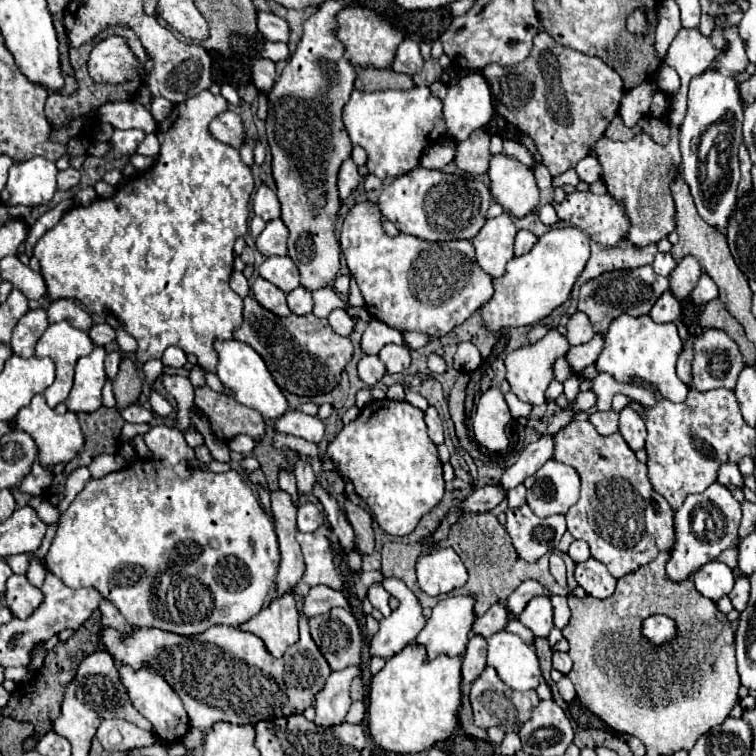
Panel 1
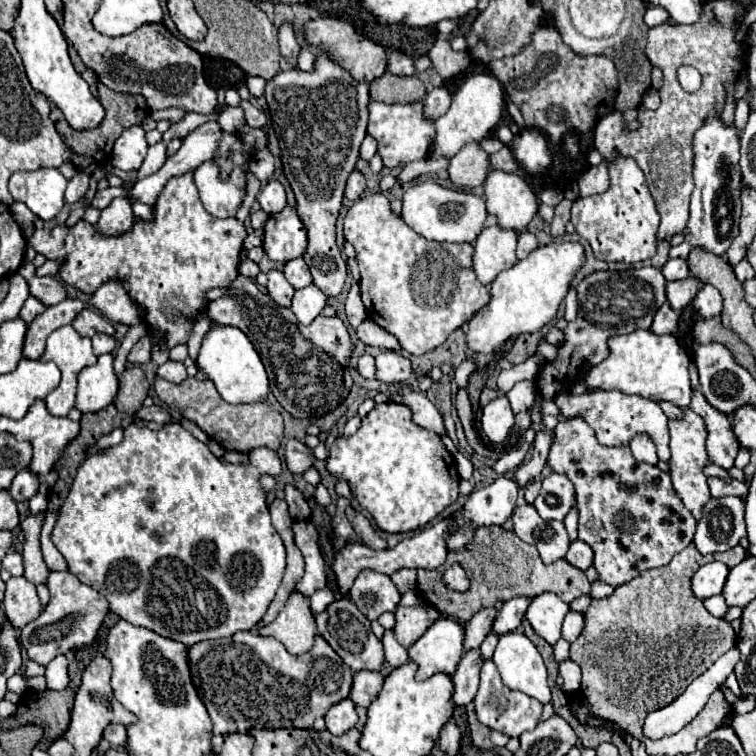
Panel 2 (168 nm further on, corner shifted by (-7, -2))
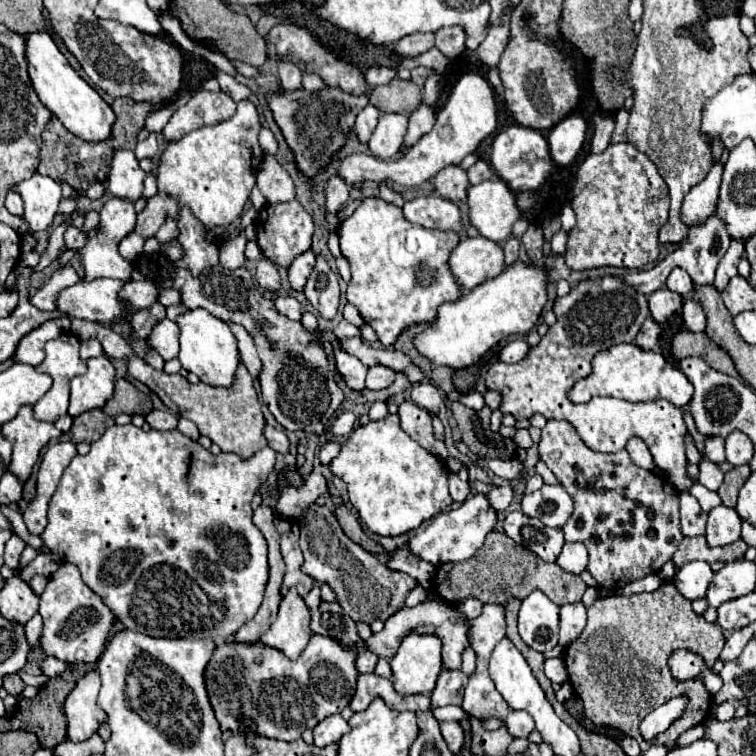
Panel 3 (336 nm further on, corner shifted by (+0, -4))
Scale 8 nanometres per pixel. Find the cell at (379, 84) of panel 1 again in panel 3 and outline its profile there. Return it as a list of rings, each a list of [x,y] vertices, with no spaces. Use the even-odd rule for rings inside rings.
[[[393,78],[389,84],[377,86],[369,94],[369,102],[381,112],[399,112],[411,114],[421,104],[421,88],[411,80]]]

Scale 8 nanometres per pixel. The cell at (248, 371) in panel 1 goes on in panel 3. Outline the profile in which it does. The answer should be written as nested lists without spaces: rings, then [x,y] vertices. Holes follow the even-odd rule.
[[[195,308],[187,310],[185,314],[179,314],[175,324],[179,326],[179,362],[185,370],[197,374],[201,382],[211,384],[211,386],[231,386],[235,378],[235,366],[239,362],[239,350],[237,350],[237,340],[229,326],[215,318],[211,312],[205,308]]]

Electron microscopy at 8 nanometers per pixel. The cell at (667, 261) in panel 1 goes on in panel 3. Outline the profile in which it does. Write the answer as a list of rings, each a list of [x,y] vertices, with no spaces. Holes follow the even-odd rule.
[[[675,268],[671,270],[669,278],[667,278],[667,288],[681,294],[681,296],[689,296],[689,292],[693,290],[693,282],[691,282],[691,276],[681,270],[681,268]]]

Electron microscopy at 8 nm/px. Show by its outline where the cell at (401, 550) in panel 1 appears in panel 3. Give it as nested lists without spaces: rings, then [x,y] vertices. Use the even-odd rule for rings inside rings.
[[[491,530],[483,548],[479,548],[469,560],[463,562],[447,562],[439,566],[435,578],[435,592],[447,600],[449,604],[459,604],[465,598],[477,598],[481,602],[505,604],[511,596],[523,600],[533,590],[541,590],[549,596],[557,606],[579,602],[587,584],[577,576],[561,570],[557,564],[549,564],[541,560],[531,550],[515,544],[507,534]]]

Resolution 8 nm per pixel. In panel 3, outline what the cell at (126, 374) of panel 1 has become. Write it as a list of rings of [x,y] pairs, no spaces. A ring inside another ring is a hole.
[[[119,378],[115,382],[115,394],[111,400],[107,400],[107,404],[103,406],[103,412],[107,416],[117,416],[117,414],[149,414],[151,412],[151,400],[149,396],[145,396],[143,392],[139,392],[129,380]]]

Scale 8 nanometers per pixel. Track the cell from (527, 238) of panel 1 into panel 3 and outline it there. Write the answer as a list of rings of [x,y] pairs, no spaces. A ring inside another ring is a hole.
[[[509,238],[509,240],[505,242],[503,252],[505,252],[505,264],[507,264],[507,266],[511,266],[513,262],[517,262],[517,258],[519,258],[519,248],[521,248],[519,238]]]

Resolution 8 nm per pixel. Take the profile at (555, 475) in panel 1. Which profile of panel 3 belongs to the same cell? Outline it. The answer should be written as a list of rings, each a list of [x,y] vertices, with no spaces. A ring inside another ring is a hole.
[[[543,484],[541,490],[523,494],[521,500],[521,512],[525,516],[539,518],[545,526],[551,528],[563,528],[569,516],[573,514],[573,508],[573,498],[559,484]]]

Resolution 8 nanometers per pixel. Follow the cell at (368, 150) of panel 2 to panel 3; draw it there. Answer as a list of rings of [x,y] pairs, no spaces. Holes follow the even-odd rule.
[[[367,104],[367,106],[359,112],[357,122],[355,122],[355,132],[357,132],[357,136],[359,136],[359,142],[363,142],[363,144],[369,142],[375,126],[377,126],[377,122],[379,122],[379,116],[381,116],[381,110],[375,108],[373,104]]]

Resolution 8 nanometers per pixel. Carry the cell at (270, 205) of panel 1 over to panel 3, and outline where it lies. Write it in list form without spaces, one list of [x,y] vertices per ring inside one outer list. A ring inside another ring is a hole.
[[[265,156],[257,170],[257,188],[271,204],[295,200],[295,184],[289,172],[275,160],[275,156]]]

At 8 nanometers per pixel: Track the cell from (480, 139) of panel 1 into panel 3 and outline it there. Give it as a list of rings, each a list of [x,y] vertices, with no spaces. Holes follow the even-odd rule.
[[[449,166],[435,176],[435,192],[441,198],[459,202],[467,198],[467,172],[459,166]]]

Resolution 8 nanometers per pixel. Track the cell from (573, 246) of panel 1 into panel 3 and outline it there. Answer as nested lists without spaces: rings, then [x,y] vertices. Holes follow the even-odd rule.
[[[525,262],[507,266],[499,276],[463,292],[455,302],[437,308],[437,318],[421,334],[413,338],[413,346],[421,356],[437,366],[467,368],[475,364],[487,350],[503,338],[527,334],[541,316],[547,302],[547,270]]]

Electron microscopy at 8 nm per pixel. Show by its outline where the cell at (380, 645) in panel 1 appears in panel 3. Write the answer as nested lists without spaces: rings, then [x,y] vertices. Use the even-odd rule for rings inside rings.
[[[327,716],[325,720],[321,720],[315,728],[313,728],[313,738],[315,738],[315,746],[327,746],[327,744],[335,744],[341,740],[341,736],[345,736],[349,730],[349,724],[339,716]]]

